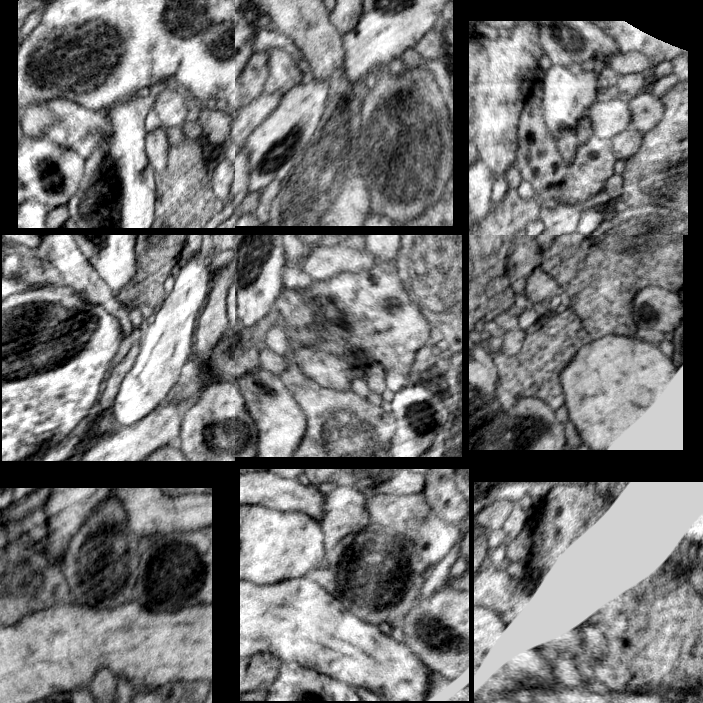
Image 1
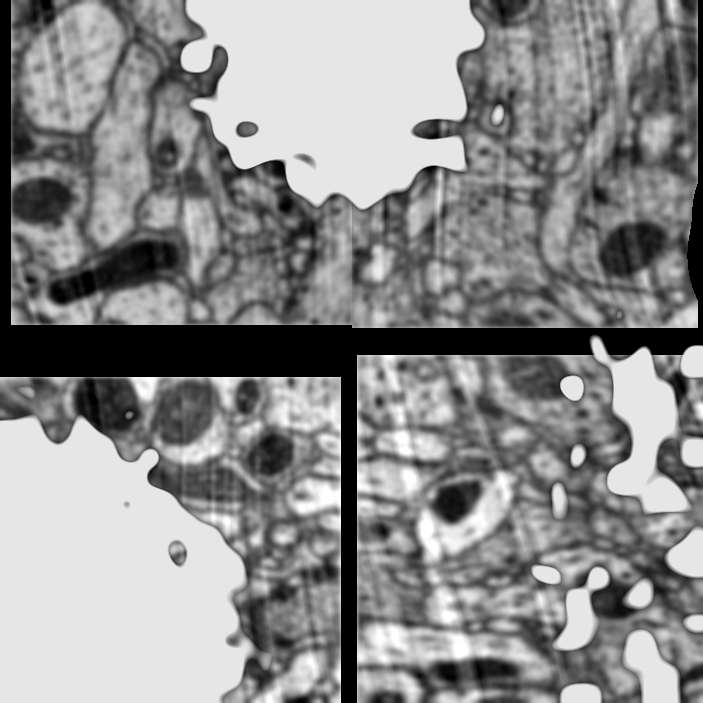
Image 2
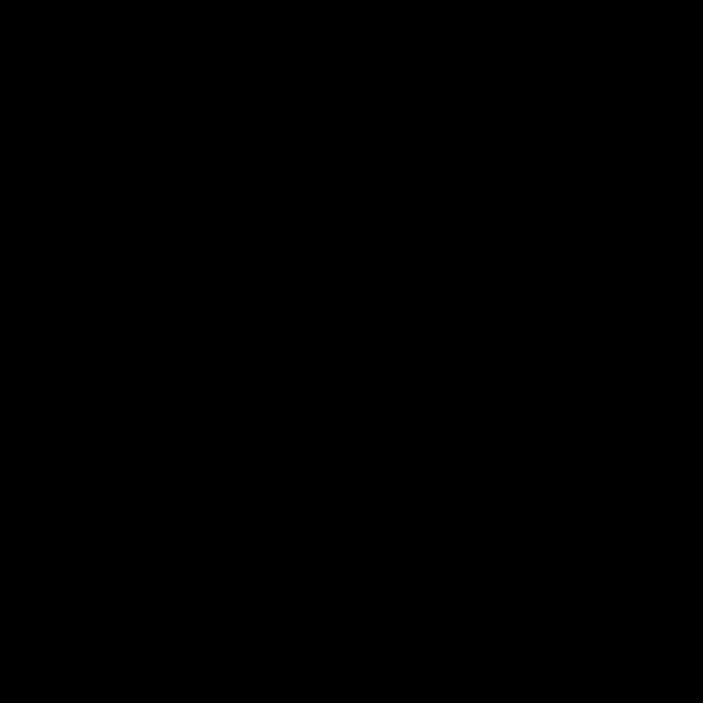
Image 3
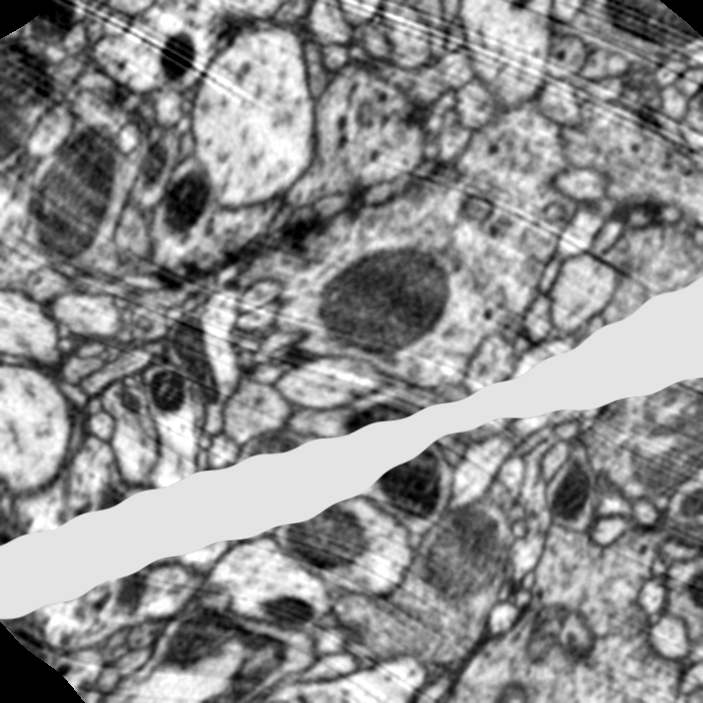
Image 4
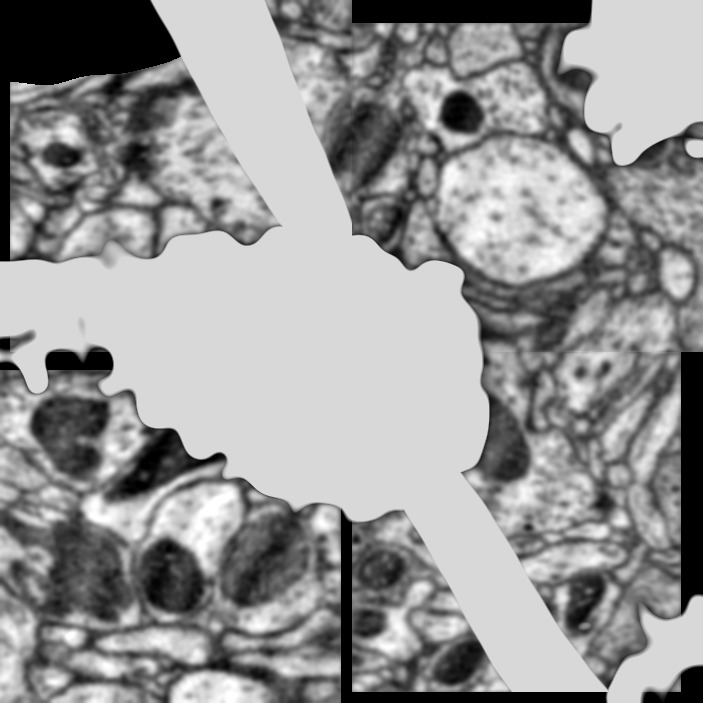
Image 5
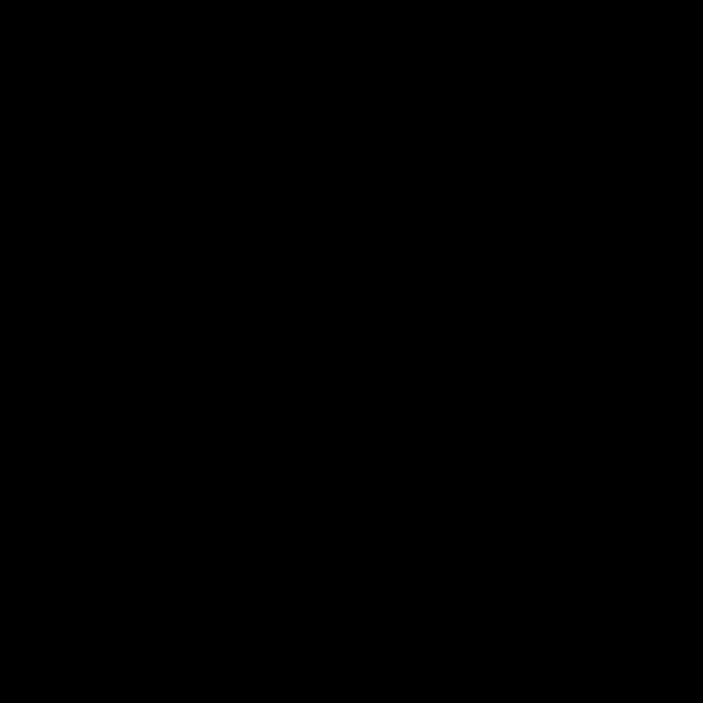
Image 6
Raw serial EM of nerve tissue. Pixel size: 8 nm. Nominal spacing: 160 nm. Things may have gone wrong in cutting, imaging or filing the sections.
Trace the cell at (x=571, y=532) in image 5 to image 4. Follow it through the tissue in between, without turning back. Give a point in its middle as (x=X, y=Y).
(x=578, y=237)

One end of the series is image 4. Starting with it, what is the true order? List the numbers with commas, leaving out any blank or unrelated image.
4, 5, 2, 1

